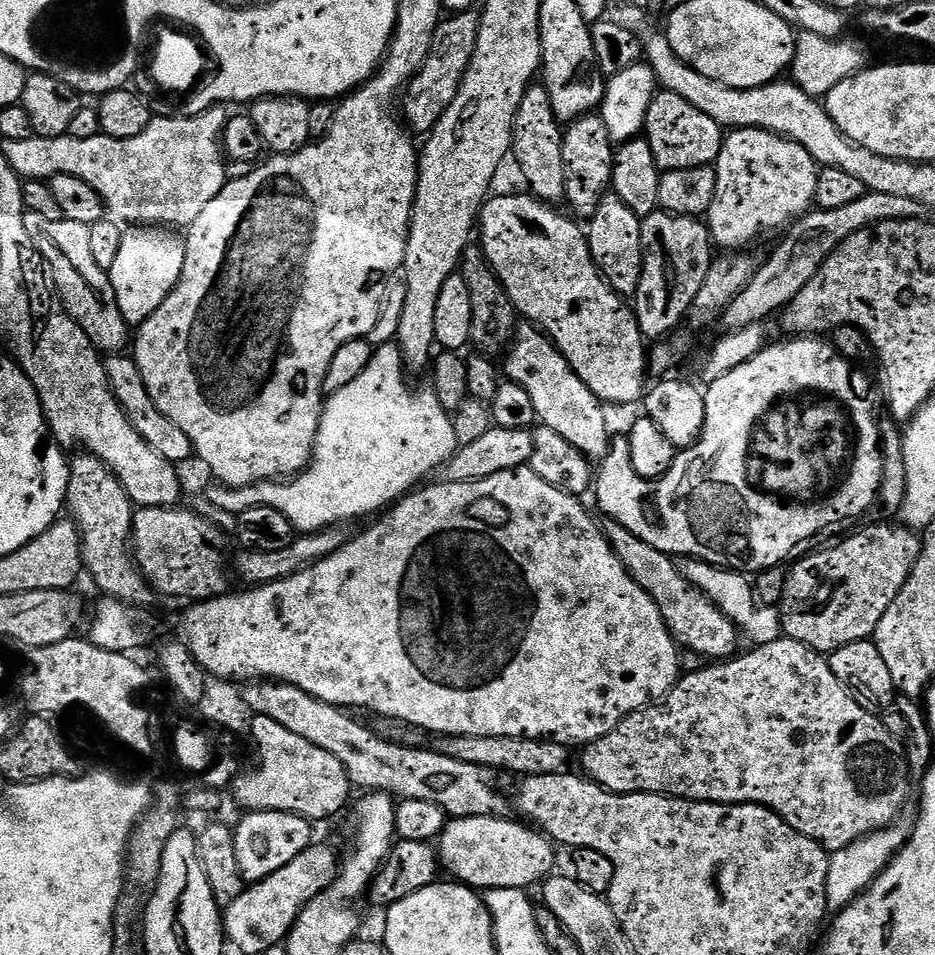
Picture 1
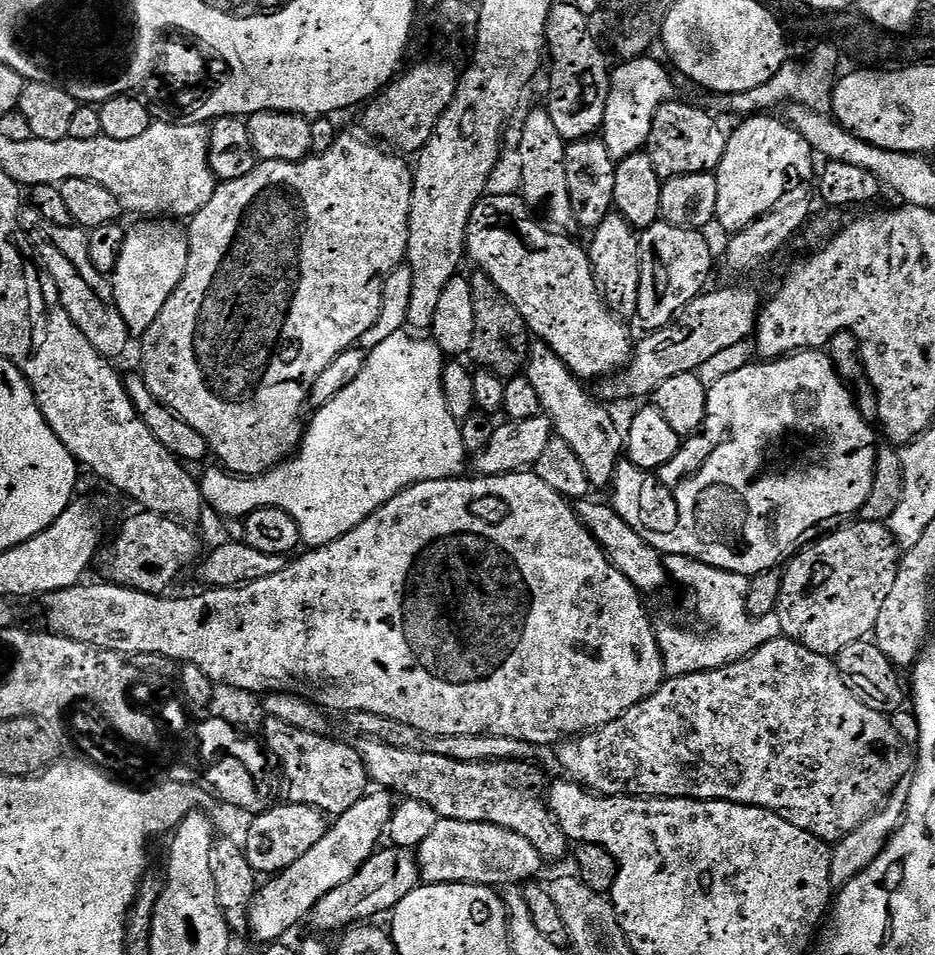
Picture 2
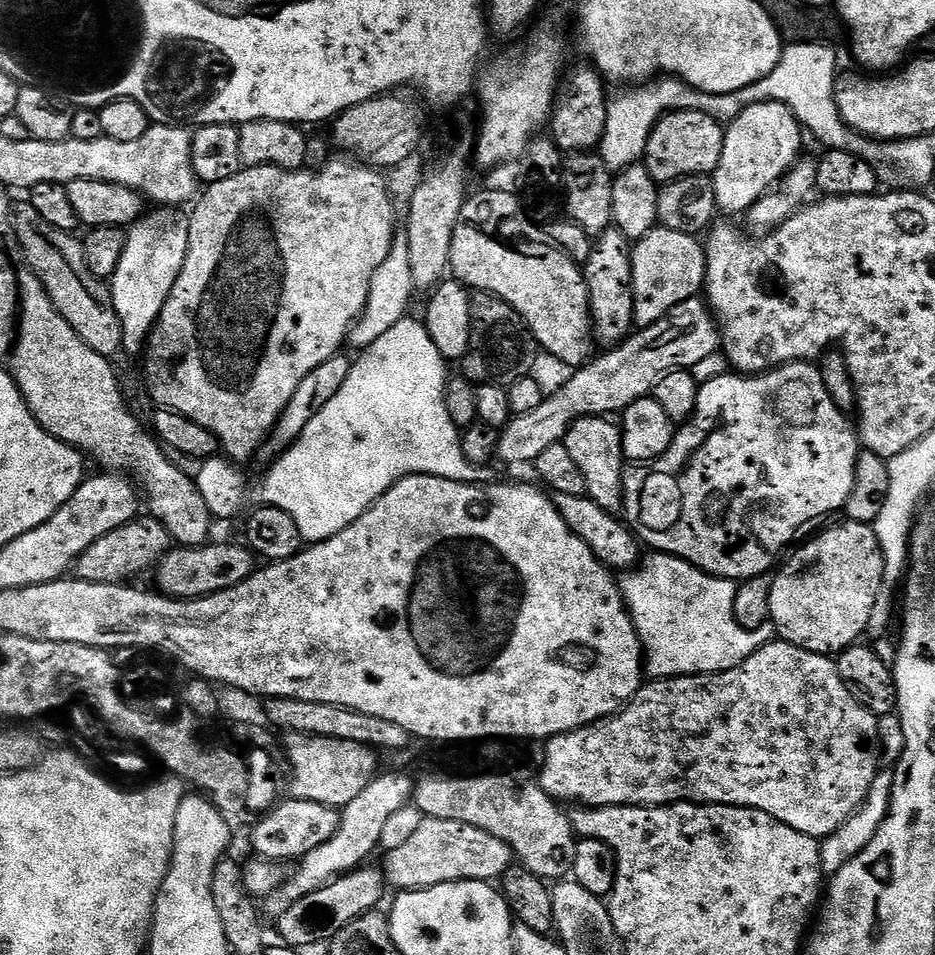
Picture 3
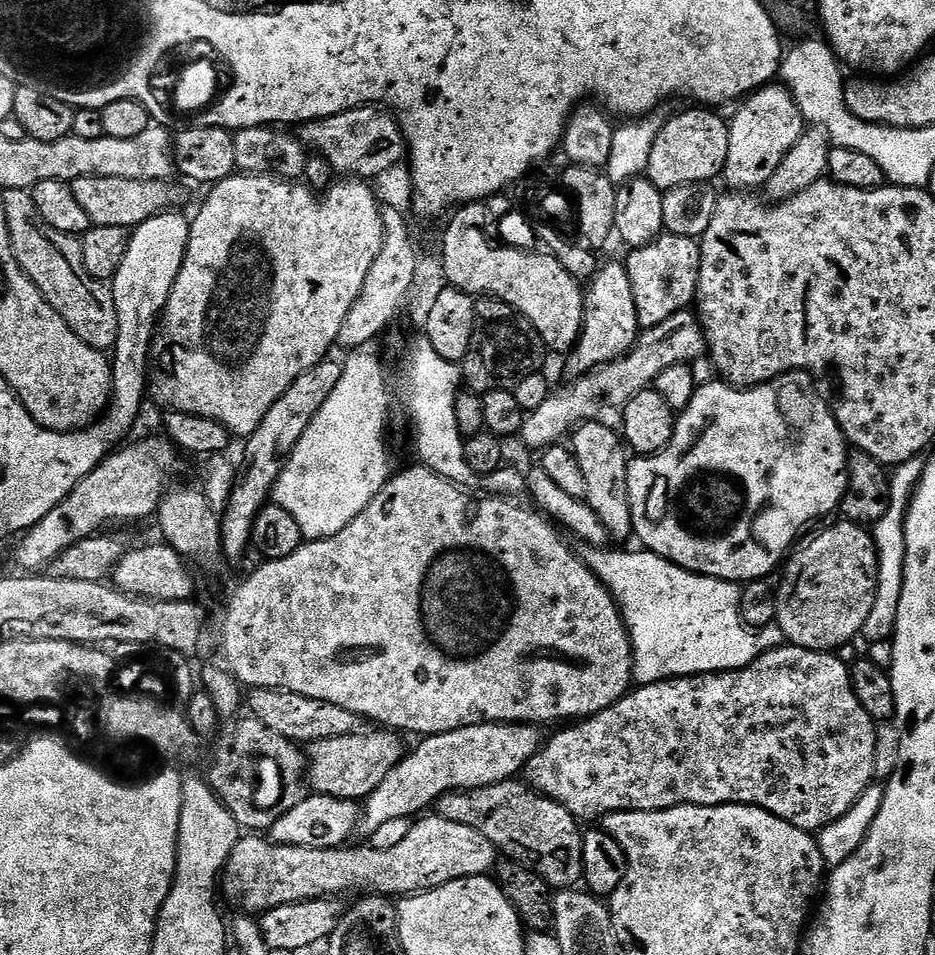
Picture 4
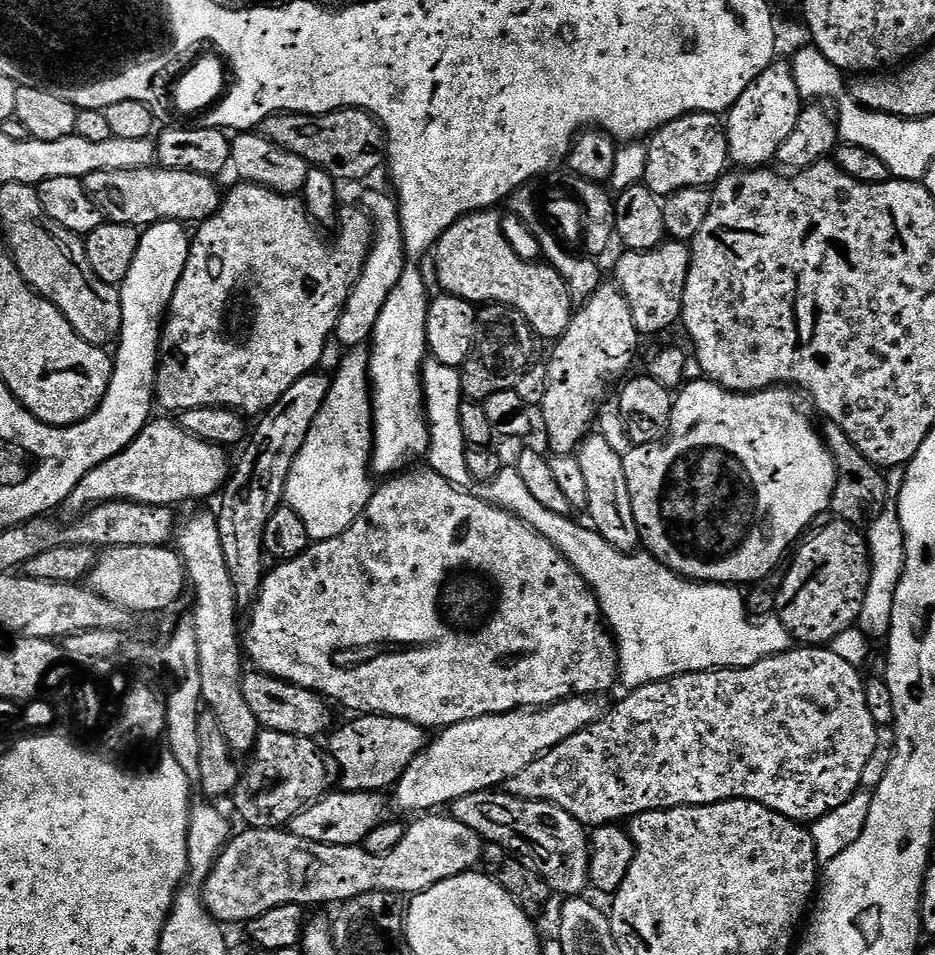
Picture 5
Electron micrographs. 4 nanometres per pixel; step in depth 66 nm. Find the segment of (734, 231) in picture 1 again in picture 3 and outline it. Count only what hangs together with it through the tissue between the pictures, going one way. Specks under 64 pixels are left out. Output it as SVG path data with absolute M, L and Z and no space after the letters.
M758 102L727 125L716 171L711 173L716 207L721 213L747 213L749 208L779 184L789 168L801 159L800 132L802 125L782 102Z

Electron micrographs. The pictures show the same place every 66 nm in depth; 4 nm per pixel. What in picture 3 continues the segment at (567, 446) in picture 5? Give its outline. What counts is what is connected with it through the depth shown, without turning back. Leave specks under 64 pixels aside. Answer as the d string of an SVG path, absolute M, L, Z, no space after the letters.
M615 226L608 229L592 245L590 258L582 265L584 281L588 287L588 307L592 313L592 327L597 341L604 346L615 346L628 339L634 328L634 294L632 293L632 254L630 242Z

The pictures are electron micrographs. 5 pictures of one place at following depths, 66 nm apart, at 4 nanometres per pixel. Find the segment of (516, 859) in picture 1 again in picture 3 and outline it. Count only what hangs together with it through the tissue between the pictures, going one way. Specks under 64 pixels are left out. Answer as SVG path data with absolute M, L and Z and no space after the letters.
M425 819L406 846L390 850L383 857L382 871L384 879L396 890L415 890L433 888L446 882L459 880L483 880L496 882L513 867L512 847L490 834L462 822Z

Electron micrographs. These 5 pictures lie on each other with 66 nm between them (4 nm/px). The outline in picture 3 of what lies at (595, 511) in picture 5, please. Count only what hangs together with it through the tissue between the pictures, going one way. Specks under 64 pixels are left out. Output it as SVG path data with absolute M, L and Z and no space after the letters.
M584 416L569 426L562 443L570 450L570 458L582 470L586 478L586 494L602 510L613 514L623 513L624 508L624 467L626 461L622 450L622 438L619 423L603 416Z

